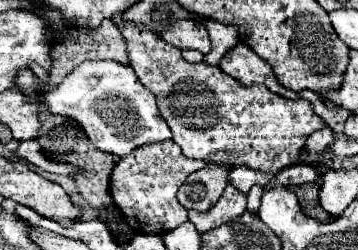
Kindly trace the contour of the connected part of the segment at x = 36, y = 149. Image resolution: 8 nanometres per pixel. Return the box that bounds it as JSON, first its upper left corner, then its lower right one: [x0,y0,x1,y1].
[16,140,74,176]

